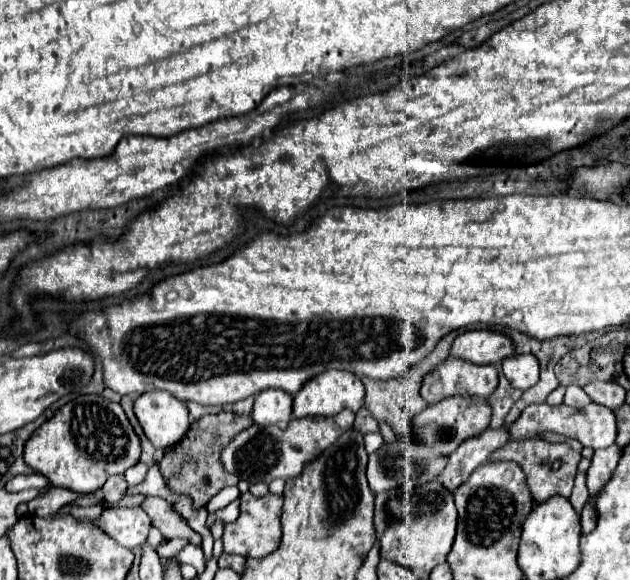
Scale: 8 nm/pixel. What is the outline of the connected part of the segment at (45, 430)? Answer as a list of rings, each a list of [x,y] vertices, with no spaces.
[[[80,395],[62,405],[52,419],[42,423],[24,447],[24,461],[48,477],[50,485],[92,493],[110,475],[122,475],[140,459],[140,439],[124,409],[100,395]]]

